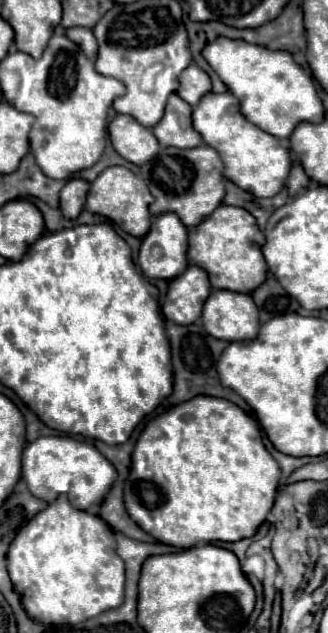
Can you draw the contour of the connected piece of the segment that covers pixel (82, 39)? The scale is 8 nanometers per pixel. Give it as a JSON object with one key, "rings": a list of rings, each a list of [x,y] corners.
{"rings":[[[82,27],[66,29],[66,37],[70,37],[70,41],[74,41],[86,53],[86,57],[96,61],[98,43],[96,43],[96,37],[94,37],[94,33],[90,29],[82,29]]]}

